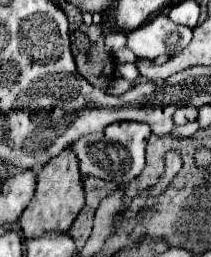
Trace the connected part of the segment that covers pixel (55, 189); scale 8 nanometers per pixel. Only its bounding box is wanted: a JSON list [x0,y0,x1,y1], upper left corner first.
[19,149,85,237]

